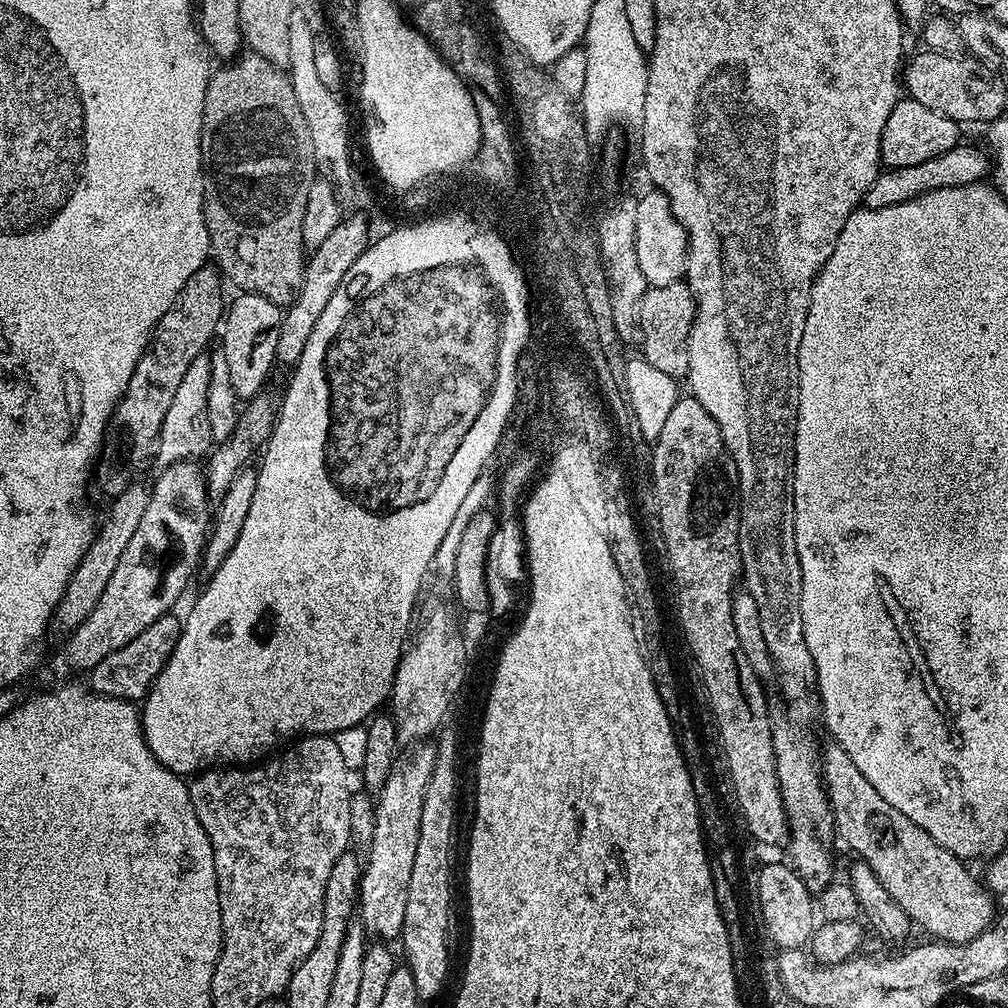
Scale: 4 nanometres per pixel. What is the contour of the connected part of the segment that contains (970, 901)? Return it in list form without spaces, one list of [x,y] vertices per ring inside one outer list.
[[[830,744],[823,749],[821,757],[821,776],[824,787],[828,790],[828,802],[832,807],[833,825],[837,835],[858,854],[859,859],[870,866],[877,874],[882,886],[886,887],[890,896],[898,902],[898,906],[906,911],[912,922],[932,934],[933,939],[943,943],[961,944],[985,932],[996,916],[995,900],[981,881],[970,874],[969,868],[952,851],[946,850],[940,843],[934,842],[930,834],[910,822],[906,814],[896,810],[894,806],[882,798],[882,794],[874,789],[862,775],[862,770],[855,766],[850,756],[837,744]]]

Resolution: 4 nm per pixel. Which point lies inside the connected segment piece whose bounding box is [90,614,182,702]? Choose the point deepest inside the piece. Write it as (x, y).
(128, 674)

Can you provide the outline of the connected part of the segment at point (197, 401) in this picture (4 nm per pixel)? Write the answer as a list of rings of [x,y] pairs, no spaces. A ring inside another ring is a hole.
[[[207,355],[194,358],[190,362],[190,370],[182,377],[178,391],[170,402],[170,410],[166,410],[166,418],[162,418],[160,439],[154,448],[154,461],[157,469],[170,469],[173,465],[191,461],[194,457],[203,457],[213,447],[210,434],[210,418],[206,414],[206,394],[210,394],[211,359]]]

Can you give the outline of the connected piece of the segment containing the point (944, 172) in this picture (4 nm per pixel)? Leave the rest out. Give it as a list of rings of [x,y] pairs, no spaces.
[[[961,142],[955,148],[946,150],[934,158],[926,158],[926,162],[918,162],[918,166],[889,168],[881,171],[864,196],[863,207],[898,206],[902,202],[913,200],[939,188],[957,188],[967,184],[981,183],[990,172],[989,157],[983,151],[980,153],[975,152],[972,148],[967,148],[966,144]]]

